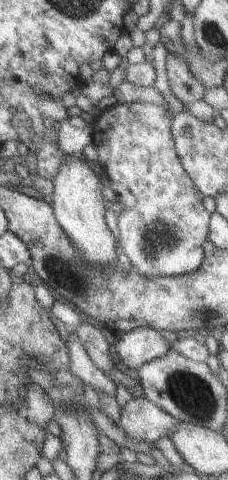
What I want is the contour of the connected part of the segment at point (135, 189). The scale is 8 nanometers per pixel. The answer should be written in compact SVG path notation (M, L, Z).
M119 101L117 104L101 110L99 115L92 119L89 126L93 133L91 134L91 143L93 143L94 152L97 155L97 161L100 168L104 173L104 181L107 186L115 193L115 200L122 206L121 212L115 214L115 226L117 227L117 246L121 248L123 254L129 259L129 264L132 270L139 274L141 277L147 279L157 279L158 277L173 277L176 275L183 275L186 273L194 272L201 264L204 258L202 246L206 240L206 233L208 230L208 214L203 206L203 196L199 193L199 190L193 185L193 182L189 179L189 176L183 171L177 154L174 152L174 145L170 134L170 123L172 120L171 113L161 106L161 104L148 104L147 102L129 102L124 103Z

